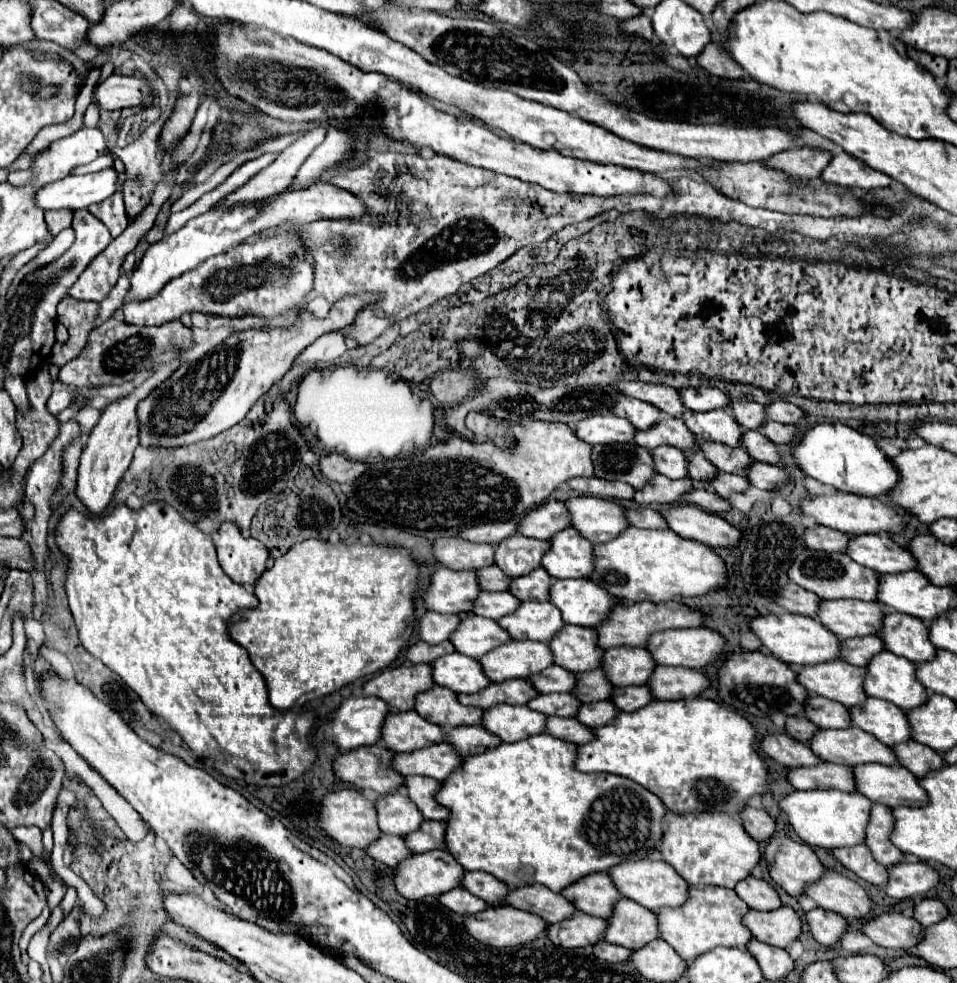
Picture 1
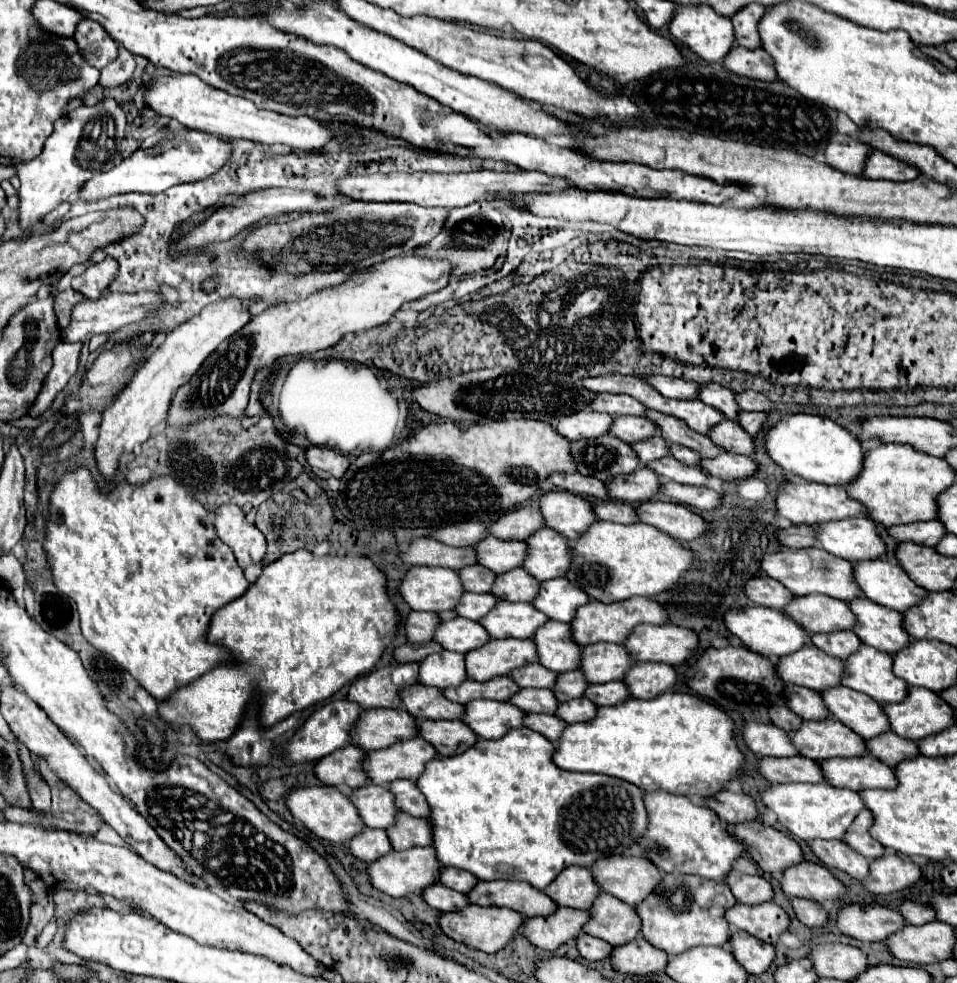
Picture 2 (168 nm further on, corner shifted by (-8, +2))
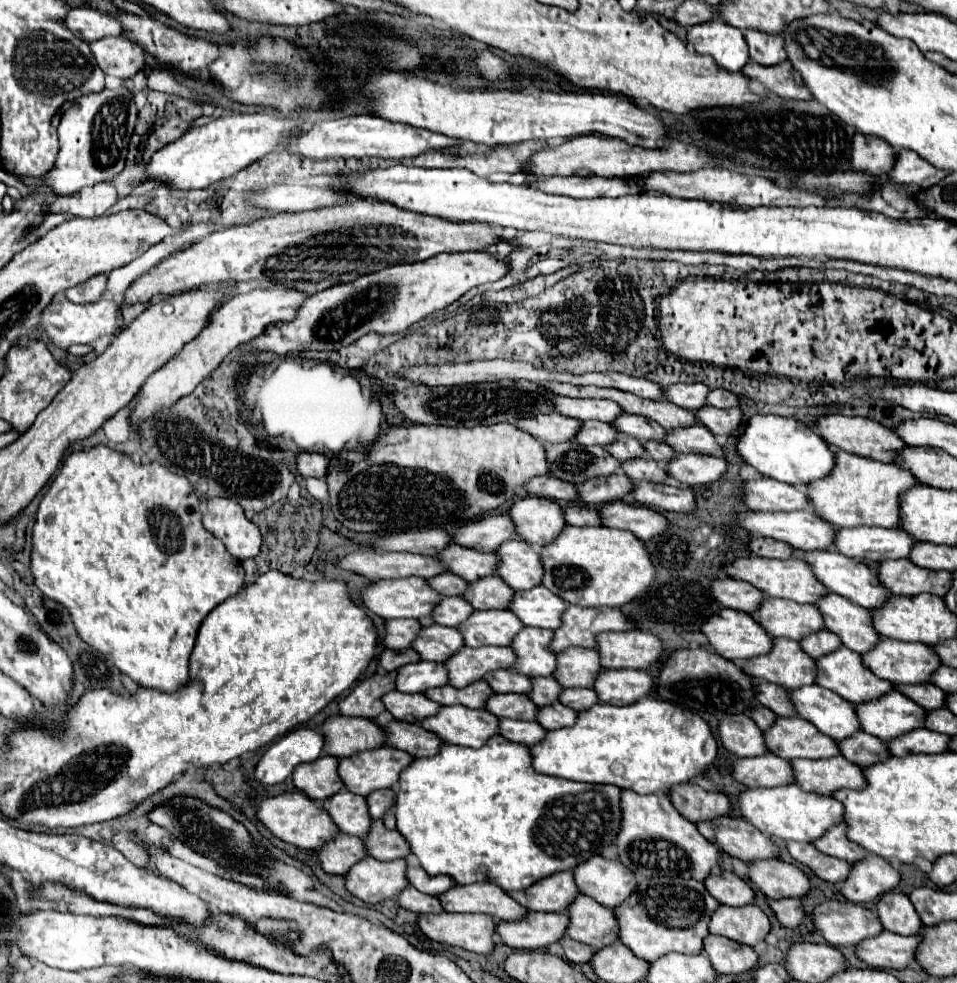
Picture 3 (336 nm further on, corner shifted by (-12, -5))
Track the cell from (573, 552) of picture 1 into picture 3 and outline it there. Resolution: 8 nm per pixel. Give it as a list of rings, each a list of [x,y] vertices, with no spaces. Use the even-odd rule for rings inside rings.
[[[521,538],[503,542],[499,550],[495,550],[495,556],[499,560],[495,576],[499,576],[513,590],[529,590],[541,584],[543,566],[539,562],[539,554]]]

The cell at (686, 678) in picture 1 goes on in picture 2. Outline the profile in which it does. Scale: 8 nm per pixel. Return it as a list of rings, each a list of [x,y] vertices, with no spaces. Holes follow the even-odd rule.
[[[637,663],[623,679],[637,699],[655,699],[675,687],[677,669],[667,663]]]

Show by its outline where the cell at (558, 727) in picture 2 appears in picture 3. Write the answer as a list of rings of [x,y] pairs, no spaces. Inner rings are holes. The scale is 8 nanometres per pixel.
[[[501,718],[499,720],[499,734],[503,738],[507,738],[509,742],[531,746],[531,744],[537,744],[537,742],[543,740],[545,728],[541,728],[537,722],[523,722],[523,720]]]

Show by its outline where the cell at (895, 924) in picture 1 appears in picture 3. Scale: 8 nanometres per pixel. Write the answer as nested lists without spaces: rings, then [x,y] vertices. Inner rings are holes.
[[[823,902],[815,906],[811,920],[815,930],[835,948],[849,948],[883,932],[879,918],[853,902]]]

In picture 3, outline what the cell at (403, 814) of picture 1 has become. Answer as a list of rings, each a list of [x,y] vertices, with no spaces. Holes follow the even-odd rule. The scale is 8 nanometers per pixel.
[[[341,790],[339,794],[333,794],[331,798],[323,800],[321,808],[331,816],[339,832],[359,838],[363,838],[369,832],[371,818],[367,814],[367,804],[363,796]]]

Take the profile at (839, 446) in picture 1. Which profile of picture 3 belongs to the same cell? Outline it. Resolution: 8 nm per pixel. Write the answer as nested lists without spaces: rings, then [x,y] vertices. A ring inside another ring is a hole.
[[[773,414],[751,416],[737,436],[735,450],[743,458],[743,462],[753,466],[759,474],[791,486],[805,486],[811,480],[827,476],[833,470],[835,462],[835,450],[829,448],[827,442],[809,426],[803,426],[793,418]]]

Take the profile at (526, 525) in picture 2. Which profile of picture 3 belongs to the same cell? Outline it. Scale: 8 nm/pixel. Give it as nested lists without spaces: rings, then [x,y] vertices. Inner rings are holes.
[[[495,514],[455,528],[453,544],[473,548],[479,552],[495,552],[501,542],[513,536],[515,536],[513,522],[505,514]]]

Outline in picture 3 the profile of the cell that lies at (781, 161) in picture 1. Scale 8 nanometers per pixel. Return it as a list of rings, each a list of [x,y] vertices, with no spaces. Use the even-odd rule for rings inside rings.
[[[855,134],[851,164],[857,170],[869,170],[875,178],[883,178],[893,168],[893,146],[883,138],[869,138]]]

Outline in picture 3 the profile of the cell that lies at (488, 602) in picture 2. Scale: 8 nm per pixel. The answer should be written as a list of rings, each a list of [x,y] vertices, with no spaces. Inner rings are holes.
[[[441,598],[441,602],[433,608],[433,622],[441,626],[459,626],[473,614],[473,608],[469,602],[461,602],[461,598]]]

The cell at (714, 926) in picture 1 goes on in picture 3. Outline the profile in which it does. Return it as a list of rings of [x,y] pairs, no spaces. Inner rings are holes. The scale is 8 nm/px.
[[[641,878],[629,900],[613,908],[617,918],[617,936],[635,956],[653,962],[669,952],[699,954],[703,938],[709,934],[707,924],[719,902],[705,890],[703,882],[677,878]]]

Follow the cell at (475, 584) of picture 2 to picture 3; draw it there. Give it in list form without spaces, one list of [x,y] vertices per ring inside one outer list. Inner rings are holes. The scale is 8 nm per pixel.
[[[437,574],[437,578],[427,580],[433,590],[437,590],[441,596],[461,596],[467,588],[467,582],[455,574]]]

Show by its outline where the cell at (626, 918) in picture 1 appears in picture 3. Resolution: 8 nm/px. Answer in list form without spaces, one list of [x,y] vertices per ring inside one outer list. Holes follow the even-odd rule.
[[[579,894],[577,900],[571,902],[567,916],[569,916],[569,926],[565,934],[577,942],[589,944],[591,948],[599,950],[619,940],[617,920],[613,916],[613,910],[599,906],[589,896]]]

